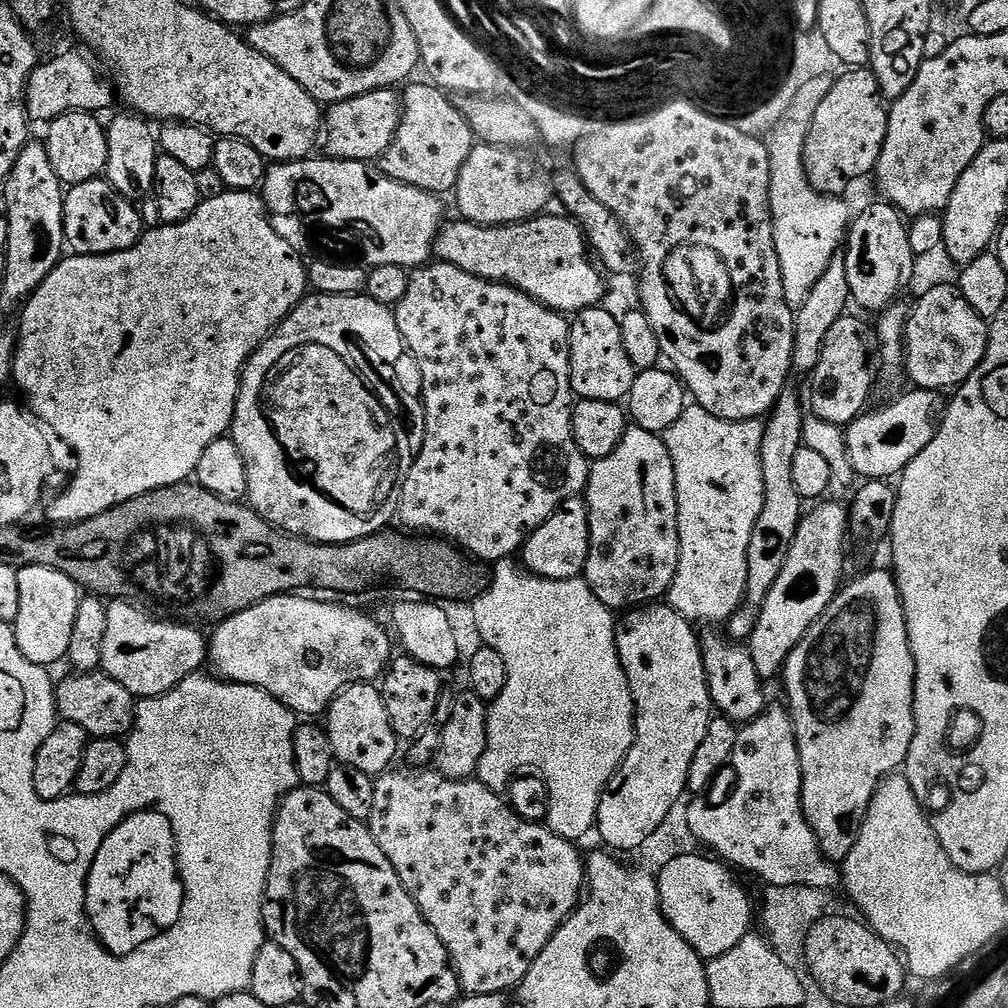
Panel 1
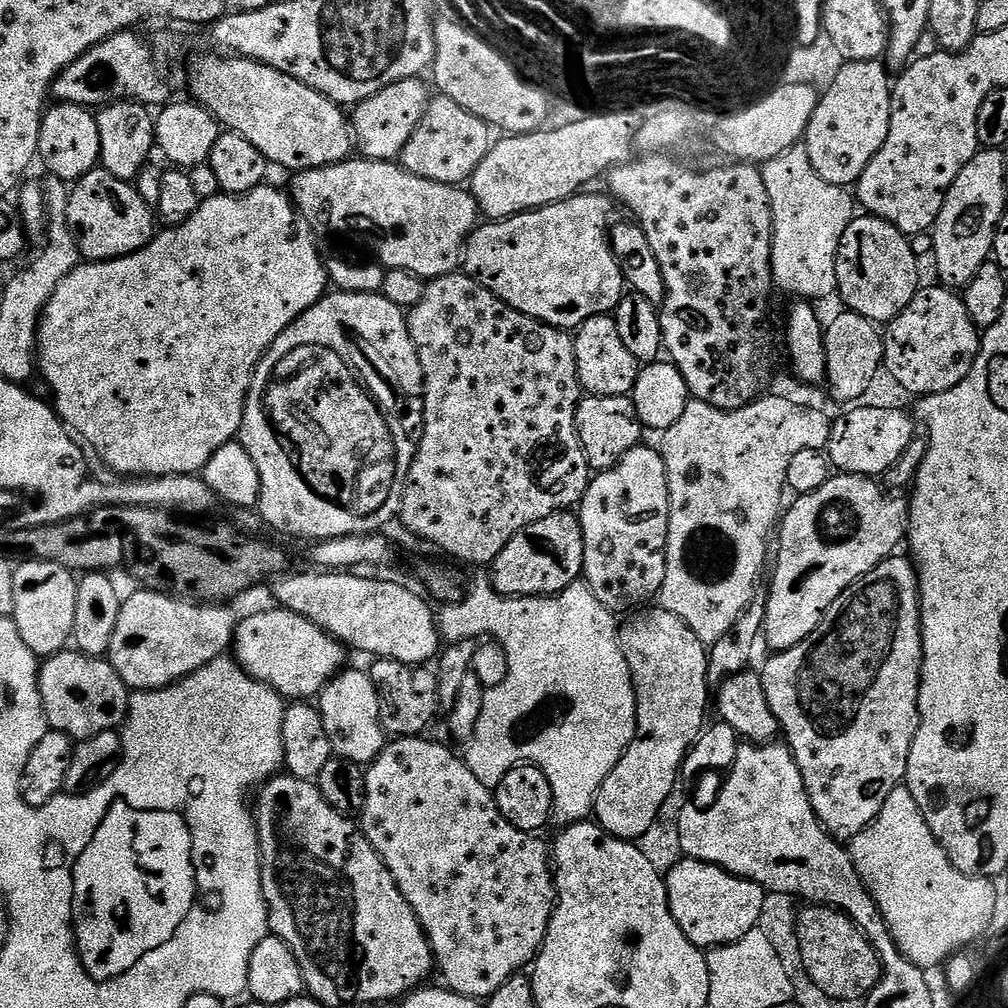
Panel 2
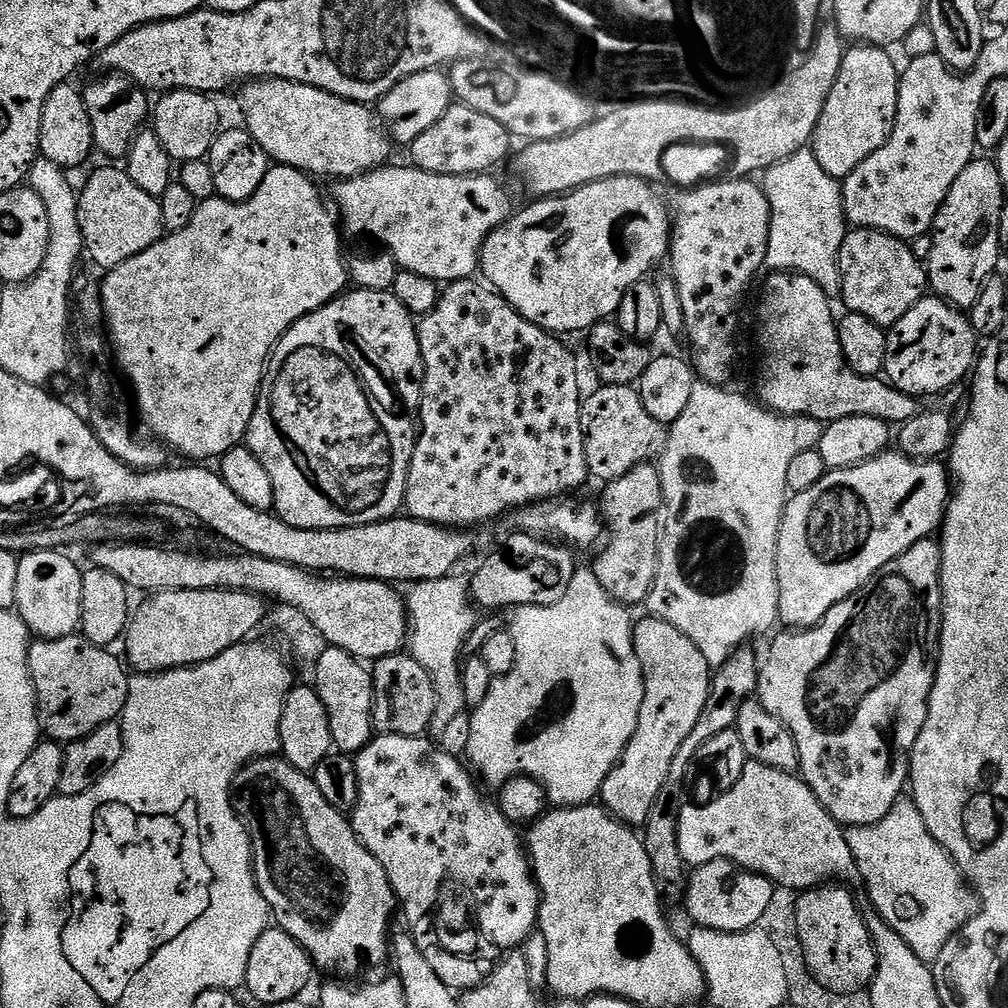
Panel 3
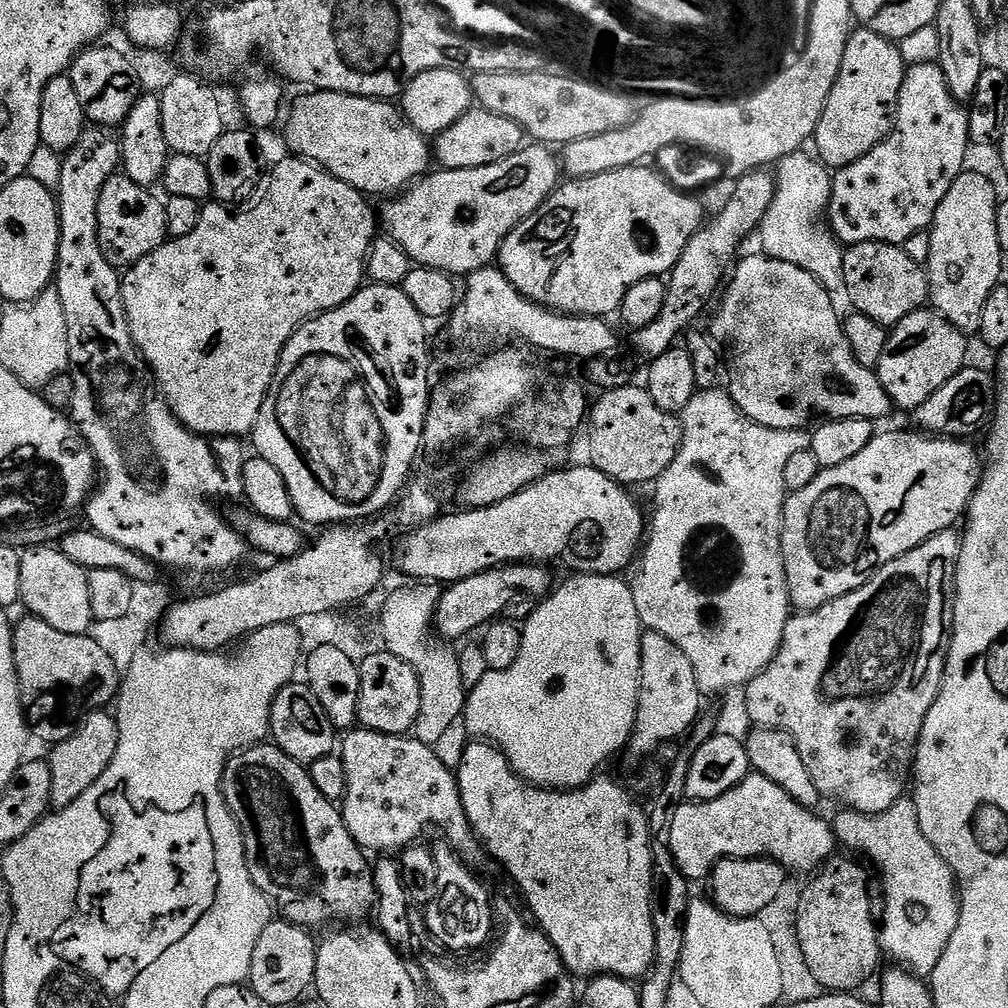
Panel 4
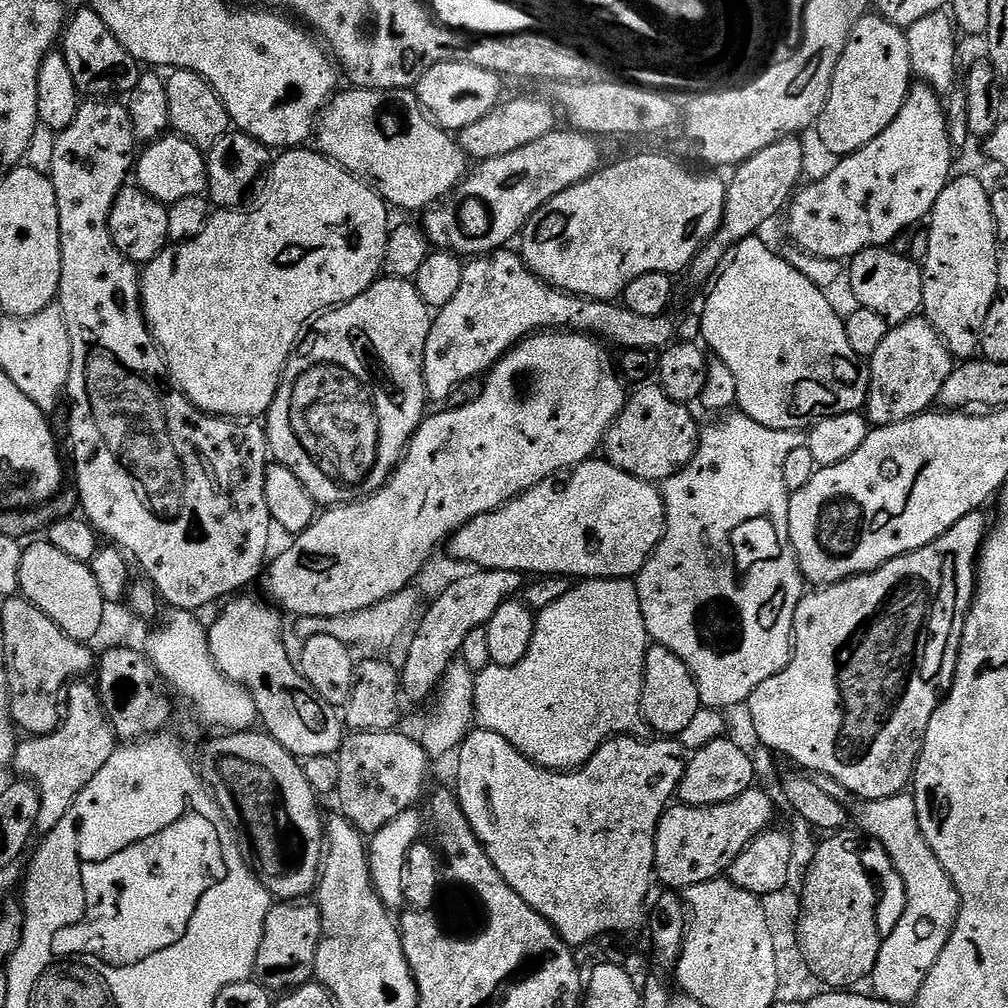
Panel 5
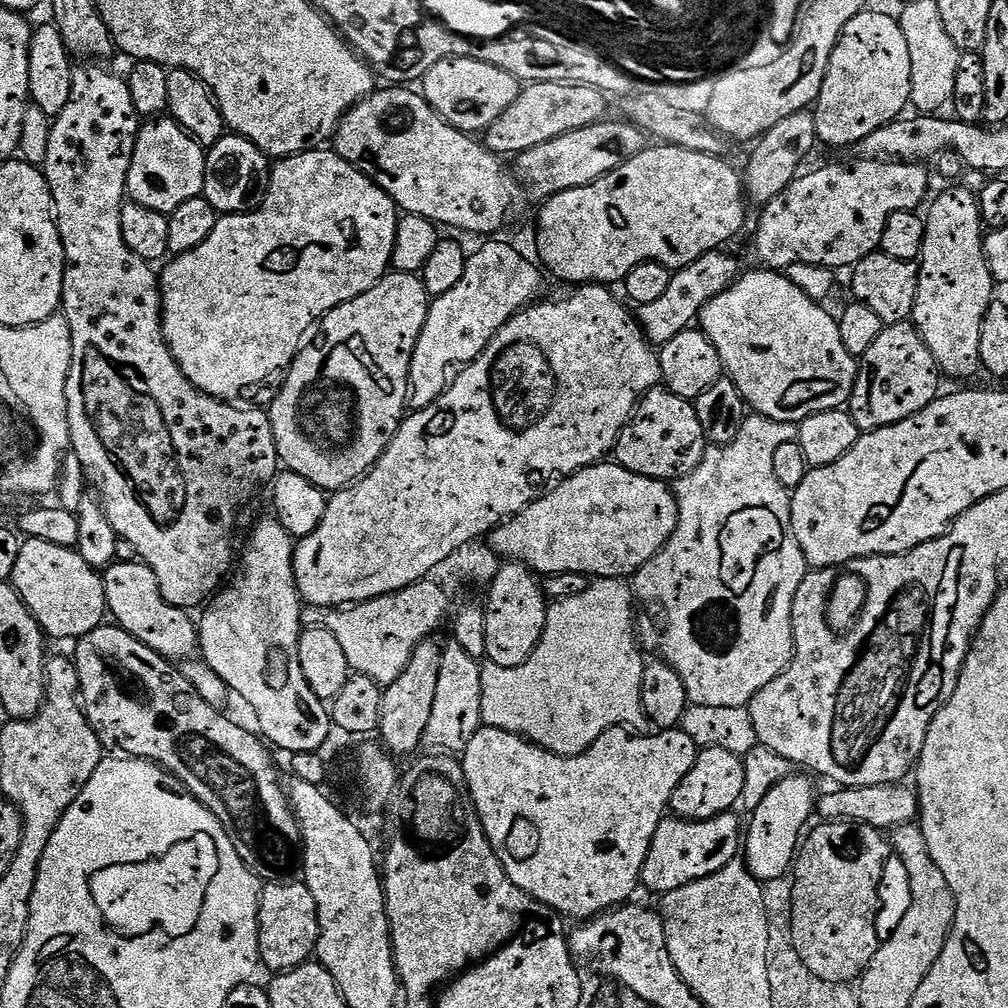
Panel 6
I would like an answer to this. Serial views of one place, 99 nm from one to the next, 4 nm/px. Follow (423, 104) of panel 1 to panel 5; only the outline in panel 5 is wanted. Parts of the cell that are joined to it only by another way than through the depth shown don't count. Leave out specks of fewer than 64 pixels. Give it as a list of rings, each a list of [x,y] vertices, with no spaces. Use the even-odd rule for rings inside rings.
[[[516,96],[513,100],[507,100],[497,104],[494,111],[486,114],[486,118],[478,118],[478,122],[466,126],[458,133],[458,143],[465,156],[476,162],[502,158],[502,154],[522,150],[522,146],[530,146],[530,142],[546,138],[546,134],[550,134],[557,127],[558,112],[551,103],[548,105],[536,96]]]

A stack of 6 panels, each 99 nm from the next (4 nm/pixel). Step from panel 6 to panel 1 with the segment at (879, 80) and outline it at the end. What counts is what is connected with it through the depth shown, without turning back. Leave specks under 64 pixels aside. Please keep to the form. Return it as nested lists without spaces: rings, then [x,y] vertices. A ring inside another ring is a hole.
[[[871,67],[853,68],[845,73],[833,79],[832,89],[818,107],[805,142],[804,169],[810,186],[827,196],[844,194],[855,180],[875,169],[888,125],[888,108],[882,103]]]

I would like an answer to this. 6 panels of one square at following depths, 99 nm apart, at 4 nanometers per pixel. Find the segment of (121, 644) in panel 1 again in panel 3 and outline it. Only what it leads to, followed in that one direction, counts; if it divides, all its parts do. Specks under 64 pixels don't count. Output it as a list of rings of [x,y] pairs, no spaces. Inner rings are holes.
[[[174,590],[173,592],[158,592],[147,597],[148,600],[140,609],[131,613],[126,629],[126,635],[123,637],[122,645],[128,651],[127,663],[136,667],[135,671],[140,674],[151,674],[154,672],[169,672],[172,668],[190,668],[194,664],[201,664],[207,660],[212,660],[218,654],[222,654],[230,646],[243,644],[249,639],[252,631],[259,629],[262,623],[264,605],[261,597],[255,596],[252,592],[219,592],[218,590]]]

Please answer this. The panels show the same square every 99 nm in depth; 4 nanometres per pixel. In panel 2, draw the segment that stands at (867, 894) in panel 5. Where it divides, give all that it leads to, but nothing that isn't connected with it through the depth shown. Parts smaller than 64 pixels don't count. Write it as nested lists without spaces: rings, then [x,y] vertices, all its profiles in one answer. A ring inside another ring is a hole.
[[[804,906],[796,918],[796,933],[802,962],[818,990],[839,1000],[863,1001],[871,994],[882,975],[880,958],[854,920],[835,908]]]

